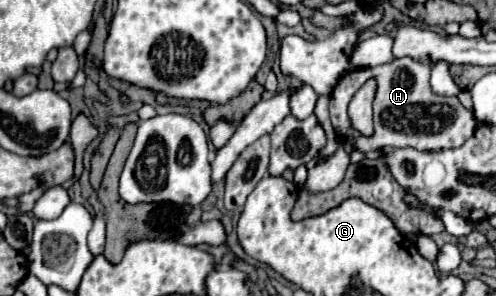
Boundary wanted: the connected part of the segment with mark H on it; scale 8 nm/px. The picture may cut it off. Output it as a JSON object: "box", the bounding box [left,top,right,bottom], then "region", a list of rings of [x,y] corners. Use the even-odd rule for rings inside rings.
{"box":[302,59,474,193],"region":[[[396,59],[378,67],[366,67],[348,71],[330,95],[330,119],[332,125],[342,139],[340,149],[326,159],[322,165],[316,165],[308,171],[308,179],[302,189],[308,193],[322,193],[334,189],[346,173],[350,163],[350,147],[356,145],[360,151],[376,151],[378,147],[414,147],[418,151],[438,151],[438,149],[454,149],[460,147],[474,133],[474,119],[470,111],[462,107],[458,97],[440,97],[430,91],[430,69],[426,63],[418,63],[414,59]],[[368,81],[376,81],[376,95],[372,101],[374,111],[374,135],[362,137],[350,127],[348,103],[352,95]]]}

